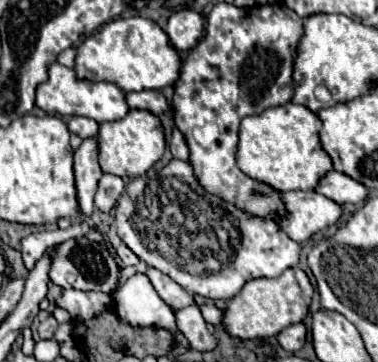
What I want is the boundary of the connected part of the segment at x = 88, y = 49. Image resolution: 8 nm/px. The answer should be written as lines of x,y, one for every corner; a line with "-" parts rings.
127,17
109,21
77,47
75,71
81,79
109,81
123,91
165,89
179,79
181,57
169,43
167,33
155,21

